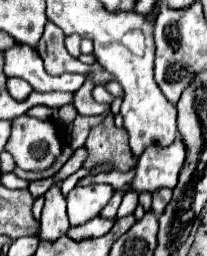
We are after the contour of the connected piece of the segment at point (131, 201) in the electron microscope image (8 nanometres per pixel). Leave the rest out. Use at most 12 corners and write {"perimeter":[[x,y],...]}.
{"perimeter":[[129,190],[123,196],[118,216],[133,213],[138,194]]}

